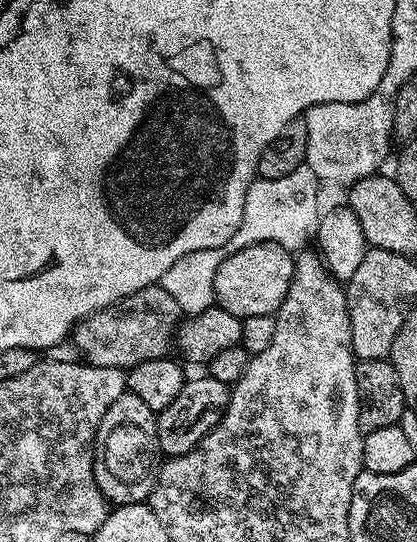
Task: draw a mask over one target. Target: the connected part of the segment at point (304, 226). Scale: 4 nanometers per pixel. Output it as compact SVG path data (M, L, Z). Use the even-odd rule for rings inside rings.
M306 161L286 177L273 180L261 177L253 179L246 193L242 225L238 225L238 233L230 237L227 247L215 247L174 261L174 265L166 269L162 280L166 293L170 293L174 301L178 301L181 312L185 316L197 315L207 307L213 306L216 294L212 288L212 282L216 271L220 268L220 260L226 258L230 252L246 249L255 243L277 243L282 245L282 249L293 253L302 251L313 238L316 225L320 222L322 214L320 190L322 190L322 184L317 179L314 169L310 169Z

